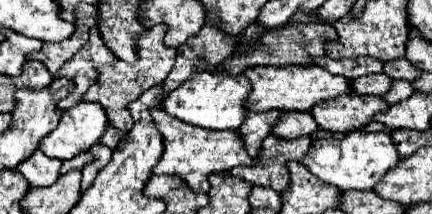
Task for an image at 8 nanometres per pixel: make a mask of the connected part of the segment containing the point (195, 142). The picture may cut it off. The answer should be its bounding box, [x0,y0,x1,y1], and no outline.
[151,108,259,192]

